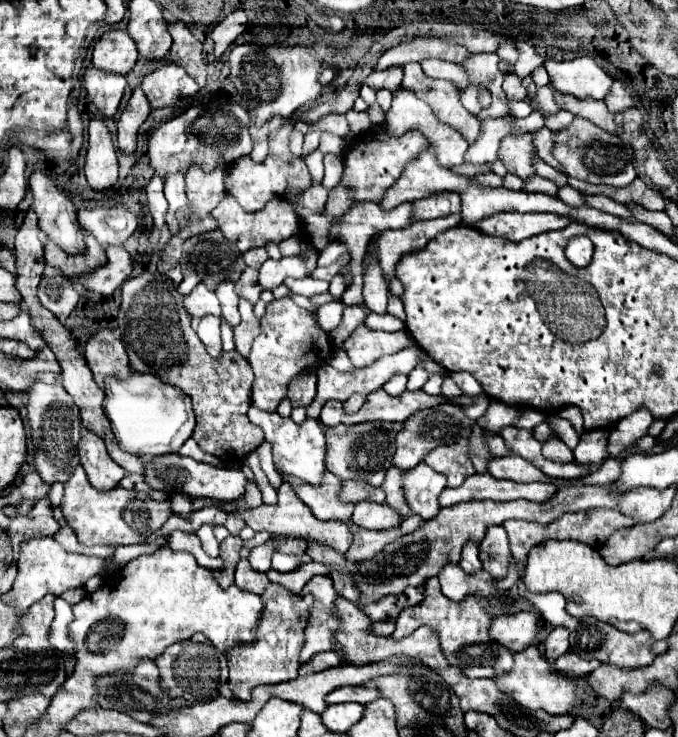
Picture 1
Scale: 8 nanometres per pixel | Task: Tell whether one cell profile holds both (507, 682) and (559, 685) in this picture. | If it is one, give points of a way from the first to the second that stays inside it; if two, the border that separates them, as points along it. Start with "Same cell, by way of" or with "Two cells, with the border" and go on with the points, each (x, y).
Same cell, by way of (533, 685)

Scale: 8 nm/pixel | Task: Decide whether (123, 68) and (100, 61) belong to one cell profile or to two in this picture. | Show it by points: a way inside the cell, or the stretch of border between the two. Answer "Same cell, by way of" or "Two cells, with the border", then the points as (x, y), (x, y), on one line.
Same cell, by way of (114, 56)

